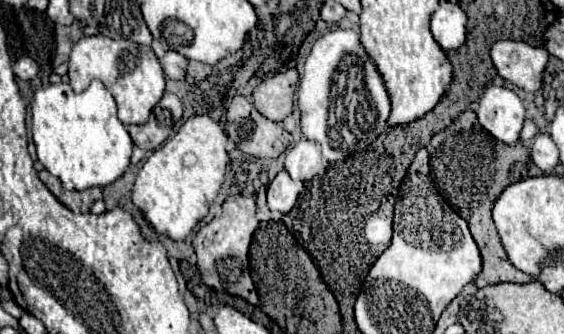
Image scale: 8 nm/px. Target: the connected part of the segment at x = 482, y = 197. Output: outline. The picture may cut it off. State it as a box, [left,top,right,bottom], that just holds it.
[429,110,533,288]

